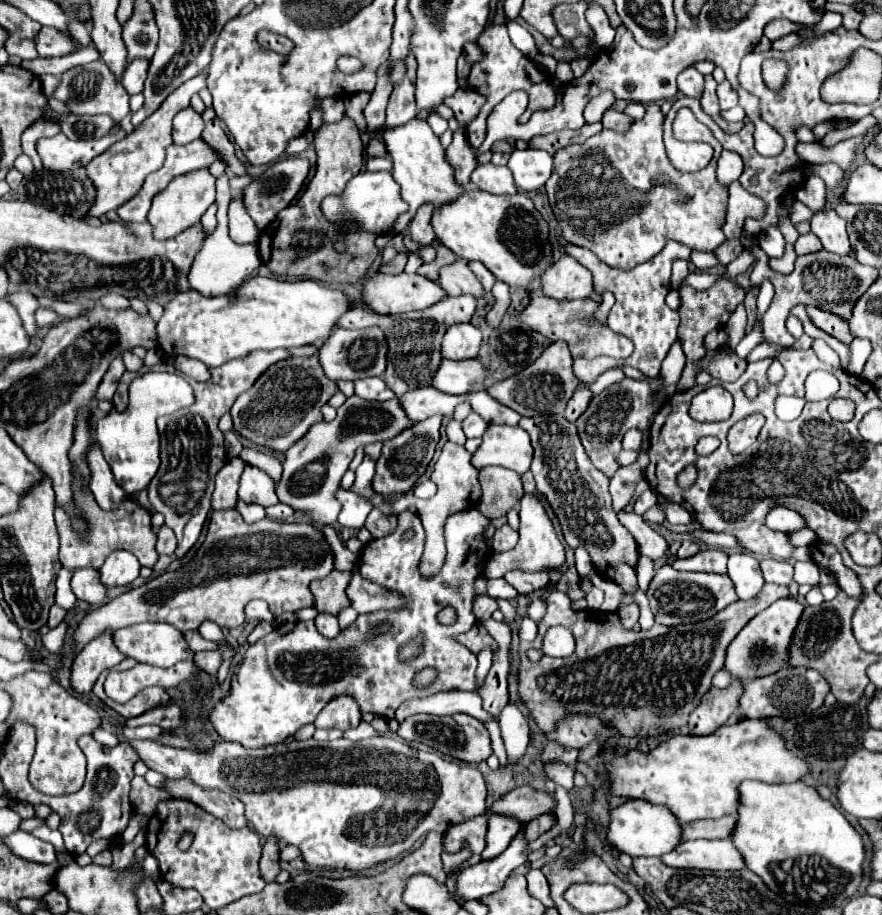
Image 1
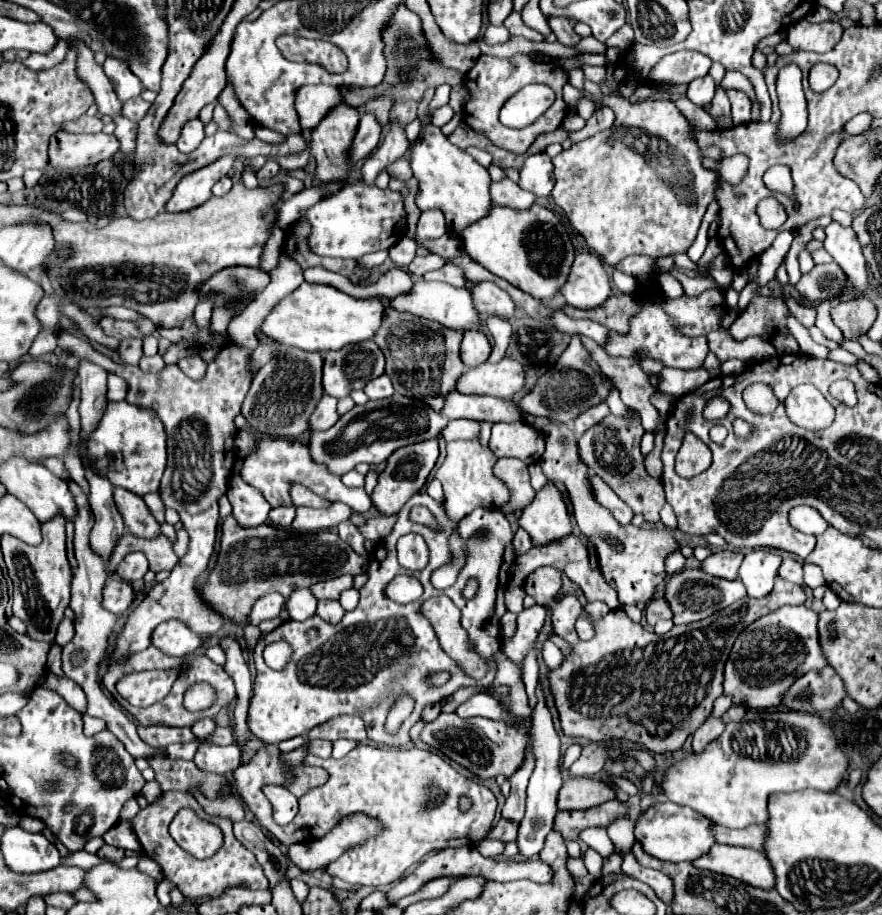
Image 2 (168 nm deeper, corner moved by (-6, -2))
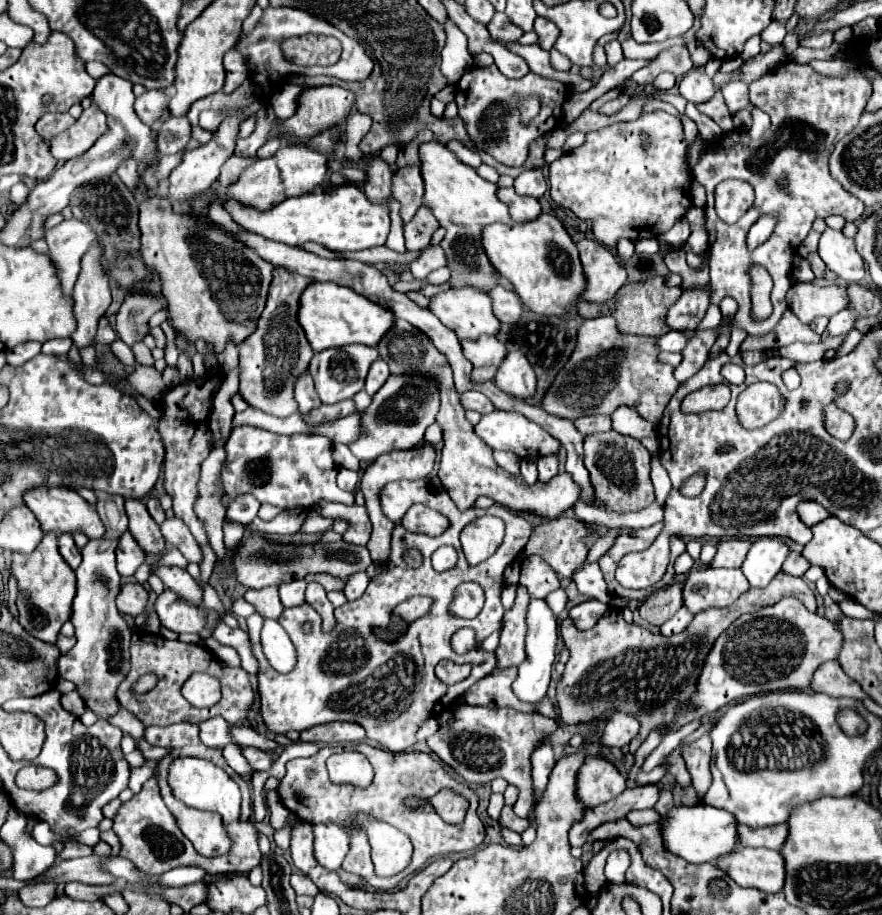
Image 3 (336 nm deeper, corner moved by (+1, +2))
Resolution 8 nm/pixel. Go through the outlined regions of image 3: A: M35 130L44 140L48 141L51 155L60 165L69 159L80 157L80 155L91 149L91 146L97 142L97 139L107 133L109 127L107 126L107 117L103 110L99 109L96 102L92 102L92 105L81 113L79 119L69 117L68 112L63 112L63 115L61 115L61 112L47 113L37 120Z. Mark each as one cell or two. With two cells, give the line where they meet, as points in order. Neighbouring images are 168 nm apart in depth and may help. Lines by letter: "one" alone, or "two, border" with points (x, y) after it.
A: two, border (76, 119), (70, 126), (47, 140)

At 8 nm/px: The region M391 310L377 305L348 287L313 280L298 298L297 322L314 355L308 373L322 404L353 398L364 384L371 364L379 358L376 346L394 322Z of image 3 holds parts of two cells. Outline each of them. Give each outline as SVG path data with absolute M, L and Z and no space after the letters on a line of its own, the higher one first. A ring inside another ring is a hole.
M313 280L298 298L297 322L314 352L349 344L377 346L394 322L391 310L377 305L348 287Z
M349 344L342 348L329 348L314 352L308 373L312 377L315 389L322 404L335 404L353 398L358 391L364 390L364 384L371 364L379 358L376 346Z

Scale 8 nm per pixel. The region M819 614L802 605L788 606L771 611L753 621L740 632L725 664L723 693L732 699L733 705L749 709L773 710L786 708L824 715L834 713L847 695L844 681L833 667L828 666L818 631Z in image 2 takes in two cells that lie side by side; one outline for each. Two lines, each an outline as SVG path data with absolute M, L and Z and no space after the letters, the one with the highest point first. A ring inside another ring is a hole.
M802 605L788 606L771 611L757 621L753 621L740 632L725 664L723 693L732 699L733 705L743 705L749 709L780 709L783 697L802 675L812 670L828 666L818 631L819 614Z
M831 666L812 670L798 678L781 704L786 710L824 715L834 713L847 695L844 681Z

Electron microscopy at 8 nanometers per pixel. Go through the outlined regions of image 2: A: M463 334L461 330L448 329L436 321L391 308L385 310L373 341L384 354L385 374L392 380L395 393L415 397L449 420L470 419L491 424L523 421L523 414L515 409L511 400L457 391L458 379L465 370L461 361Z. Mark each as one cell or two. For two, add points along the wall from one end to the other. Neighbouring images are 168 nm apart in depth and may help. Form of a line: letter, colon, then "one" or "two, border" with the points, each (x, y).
A: two, border (456, 390), (453, 389), (444, 398), (441, 411)

